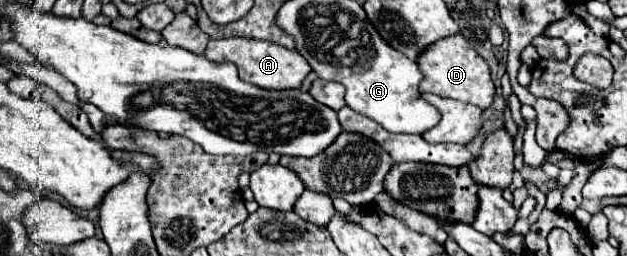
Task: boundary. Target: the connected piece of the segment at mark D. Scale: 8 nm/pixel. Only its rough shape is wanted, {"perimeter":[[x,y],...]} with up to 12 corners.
{"perimeter":[[449,35],[419,55],[421,93],[489,107],[487,63]]}

